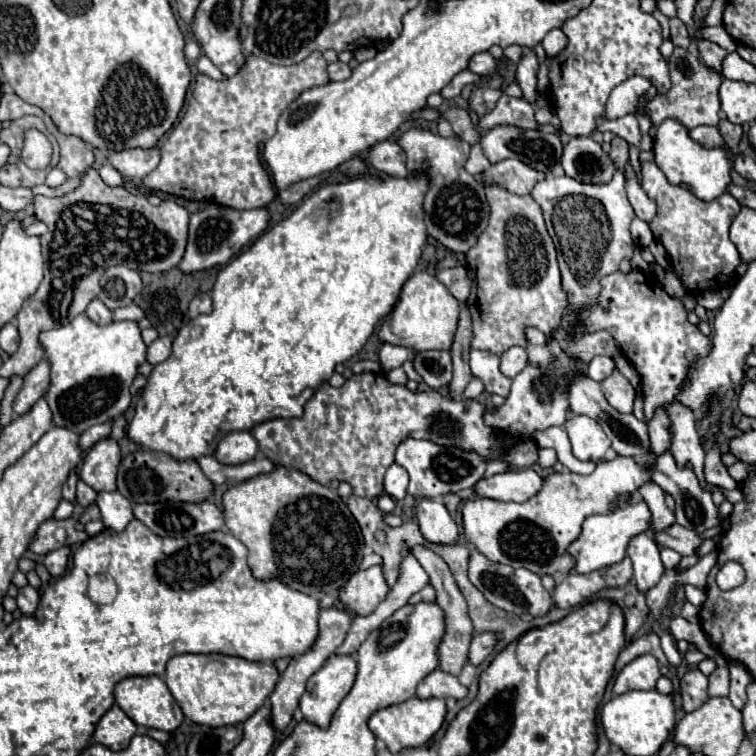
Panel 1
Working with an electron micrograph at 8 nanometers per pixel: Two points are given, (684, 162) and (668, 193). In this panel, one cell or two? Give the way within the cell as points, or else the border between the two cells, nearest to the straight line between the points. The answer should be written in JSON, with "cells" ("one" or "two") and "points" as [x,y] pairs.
{"cells":"two","points":[[655,162],[660,167],[660,170],[664,172],[670,184],[682,185],[690,189],[700,200],[709,202]]}

